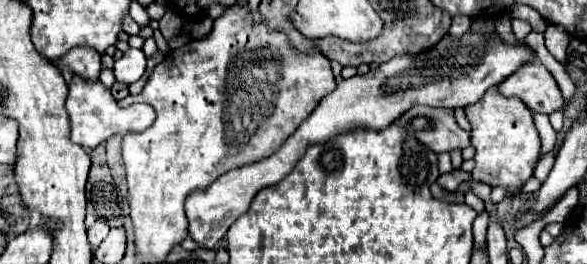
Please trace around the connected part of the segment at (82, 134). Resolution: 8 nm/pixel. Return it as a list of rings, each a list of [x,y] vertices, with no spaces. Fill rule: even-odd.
[[[74,78],[69,85],[69,93],[65,107],[71,124],[71,140],[82,148],[96,148],[100,142],[108,140],[114,134],[126,132],[144,132],[154,122],[154,108],[148,104],[132,104],[128,108],[120,108],[112,98],[110,90],[96,82],[80,82]]]

